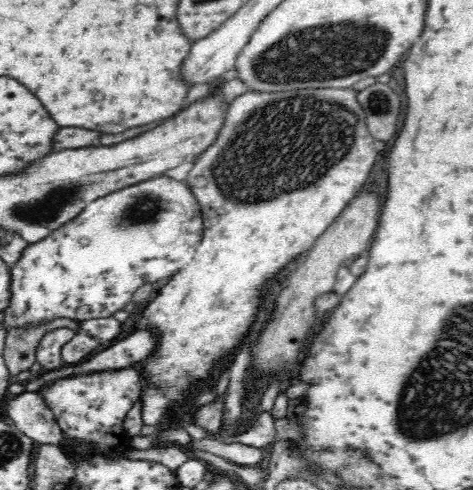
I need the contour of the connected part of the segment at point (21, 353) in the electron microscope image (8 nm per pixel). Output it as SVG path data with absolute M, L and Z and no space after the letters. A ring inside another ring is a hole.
M56 318L41 324L39 327L12 329L7 334L3 357L13 381L15 381L17 374L28 371L30 366L35 363L36 346L42 340L44 333L62 327L74 330L75 334L81 332L81 326L75 320Z

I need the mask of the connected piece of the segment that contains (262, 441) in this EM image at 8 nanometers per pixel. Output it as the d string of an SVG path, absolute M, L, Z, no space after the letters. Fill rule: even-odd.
M264 411L247 432L240 433L238 436L224 434L221 441L224 444L244 444L254 448L266 448L267 445L279 441L279 438L272 415Z

